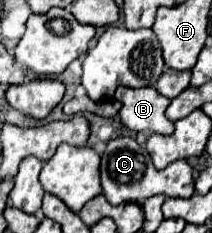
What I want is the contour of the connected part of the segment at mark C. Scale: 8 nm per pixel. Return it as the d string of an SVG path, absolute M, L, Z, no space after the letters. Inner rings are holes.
M116 137L108 141L106 151L102 155L102 165L100 165L100 183L102 183L104 197L112 205L142 203L144 199L154 195L182 197L182 199L188 199L194 195L194 177L188 161L184 159L174 161L166 169L158 171L154 169L148 151L142 145L138 145L132 137Z

